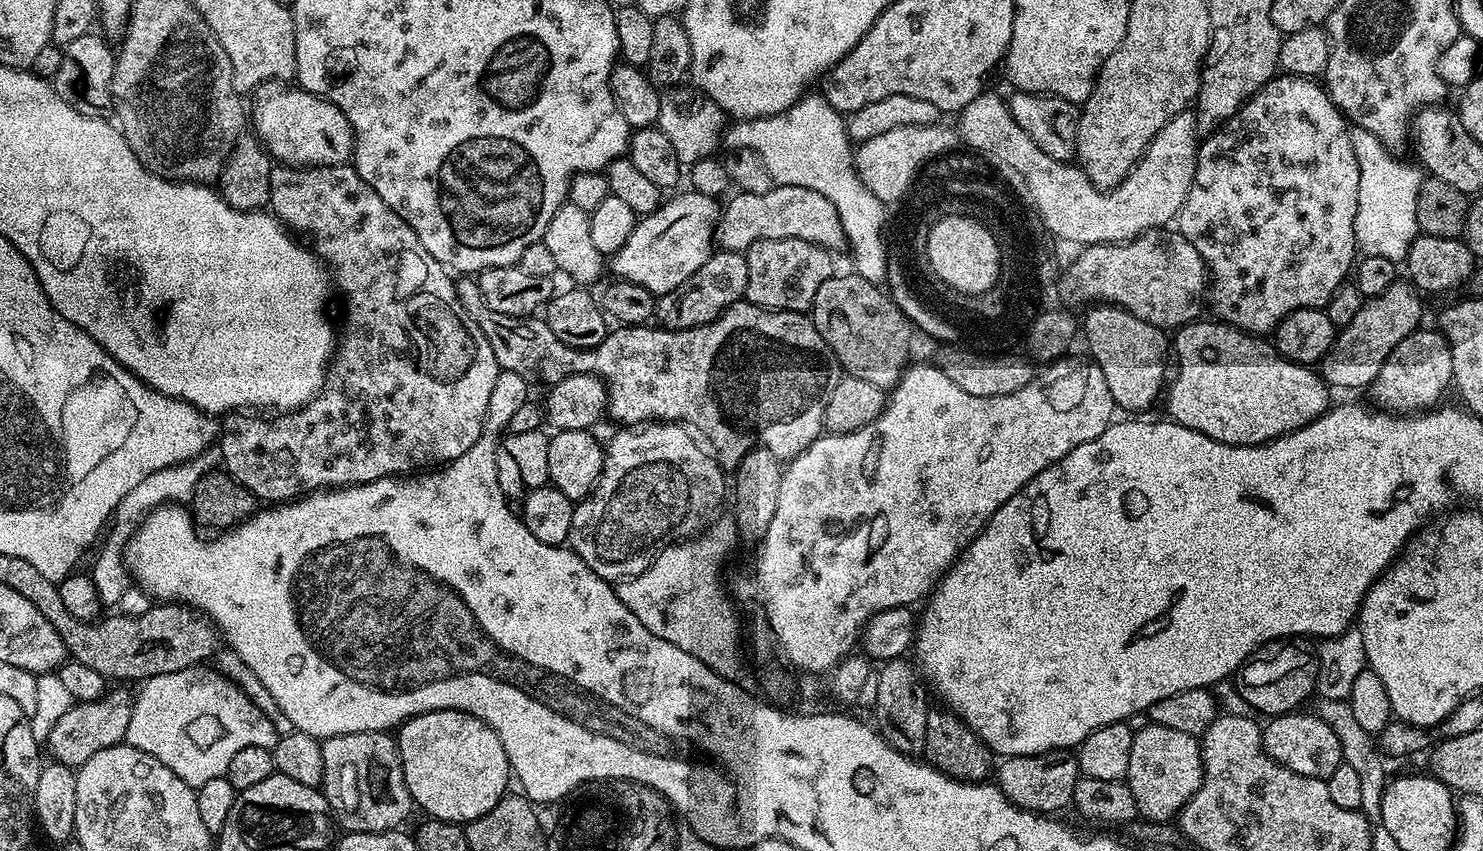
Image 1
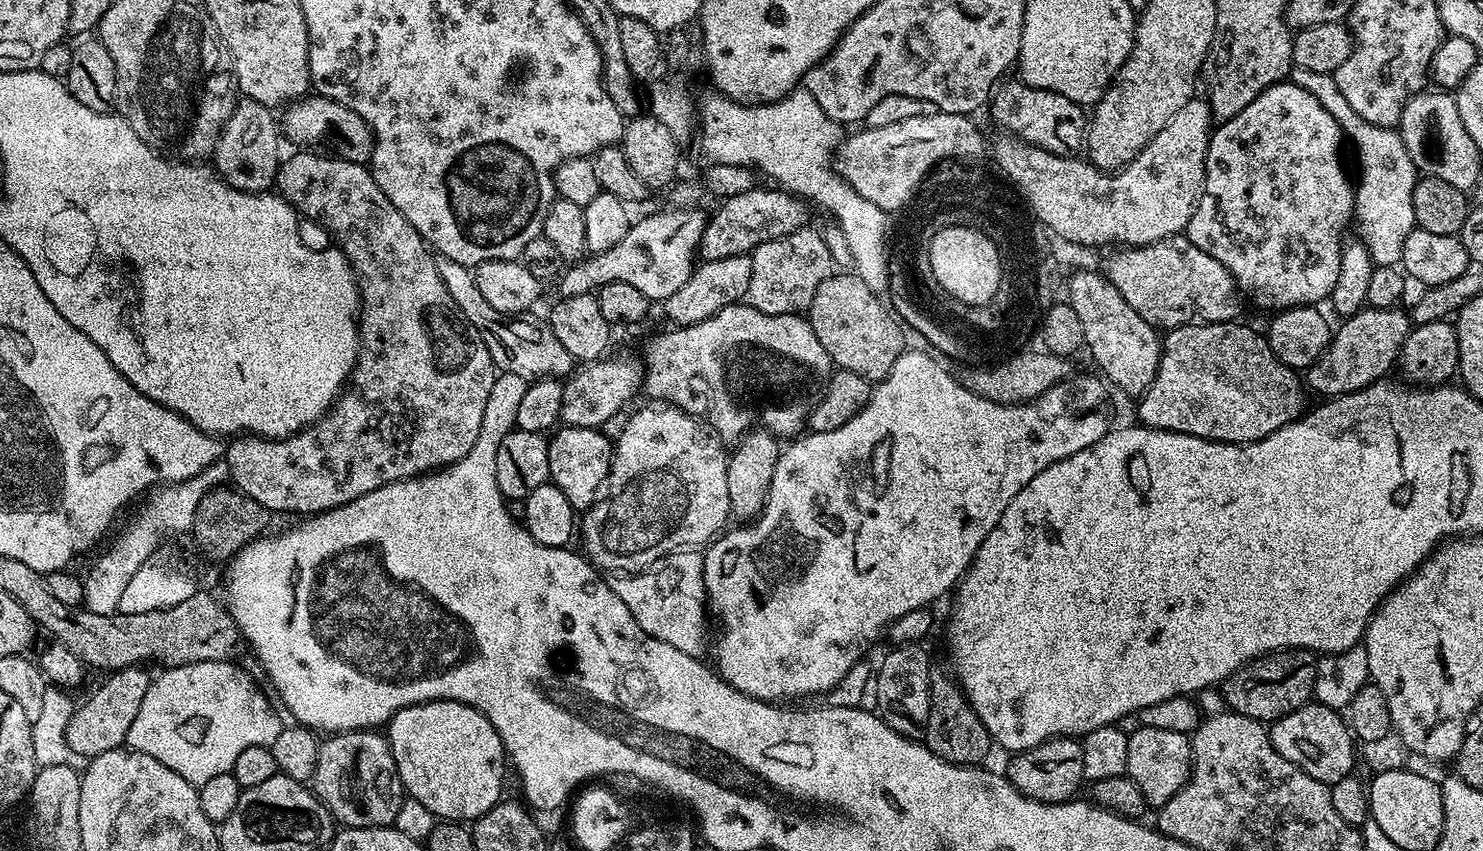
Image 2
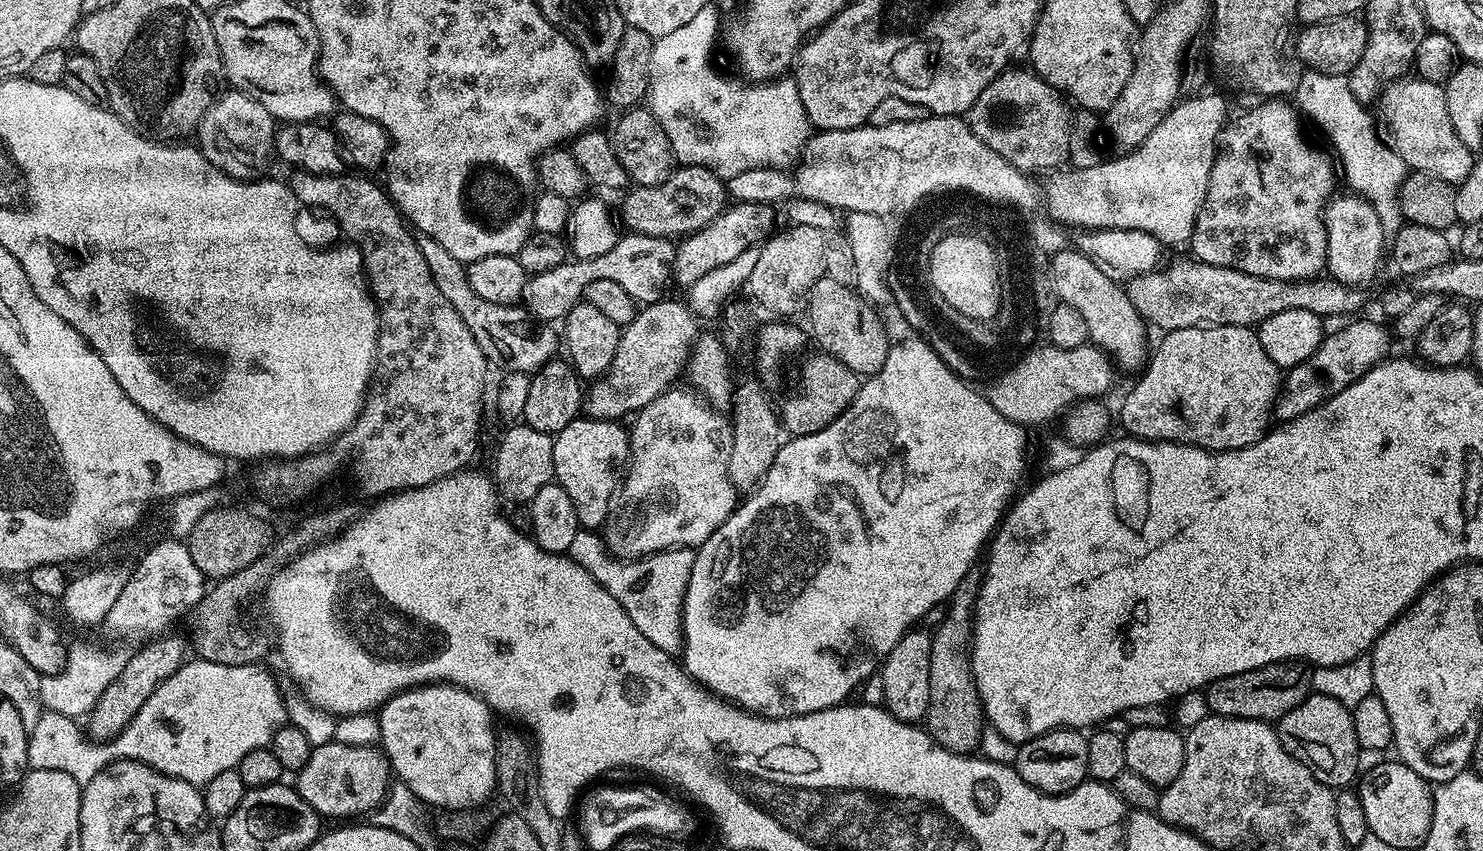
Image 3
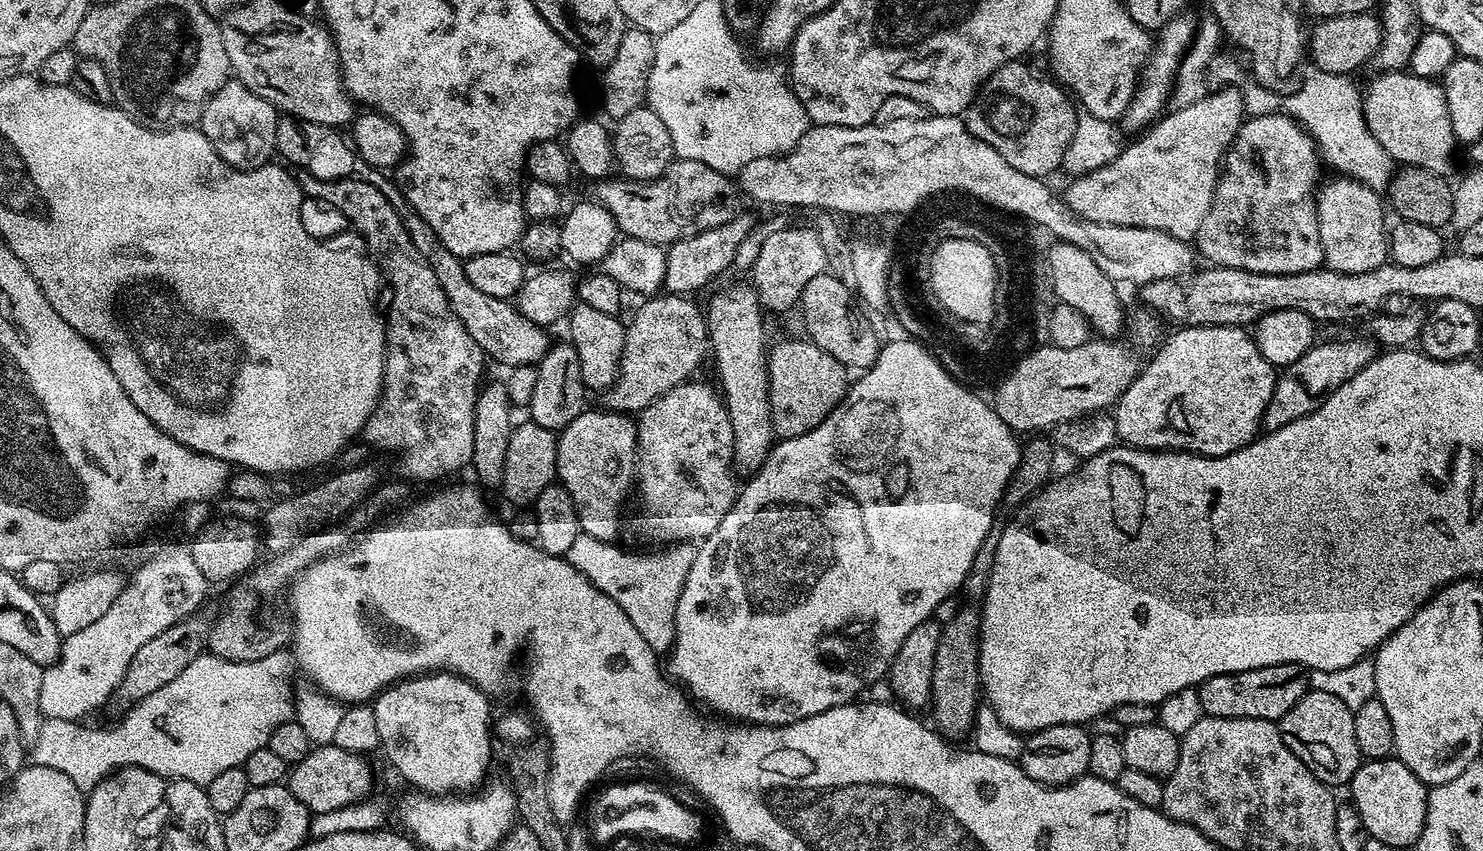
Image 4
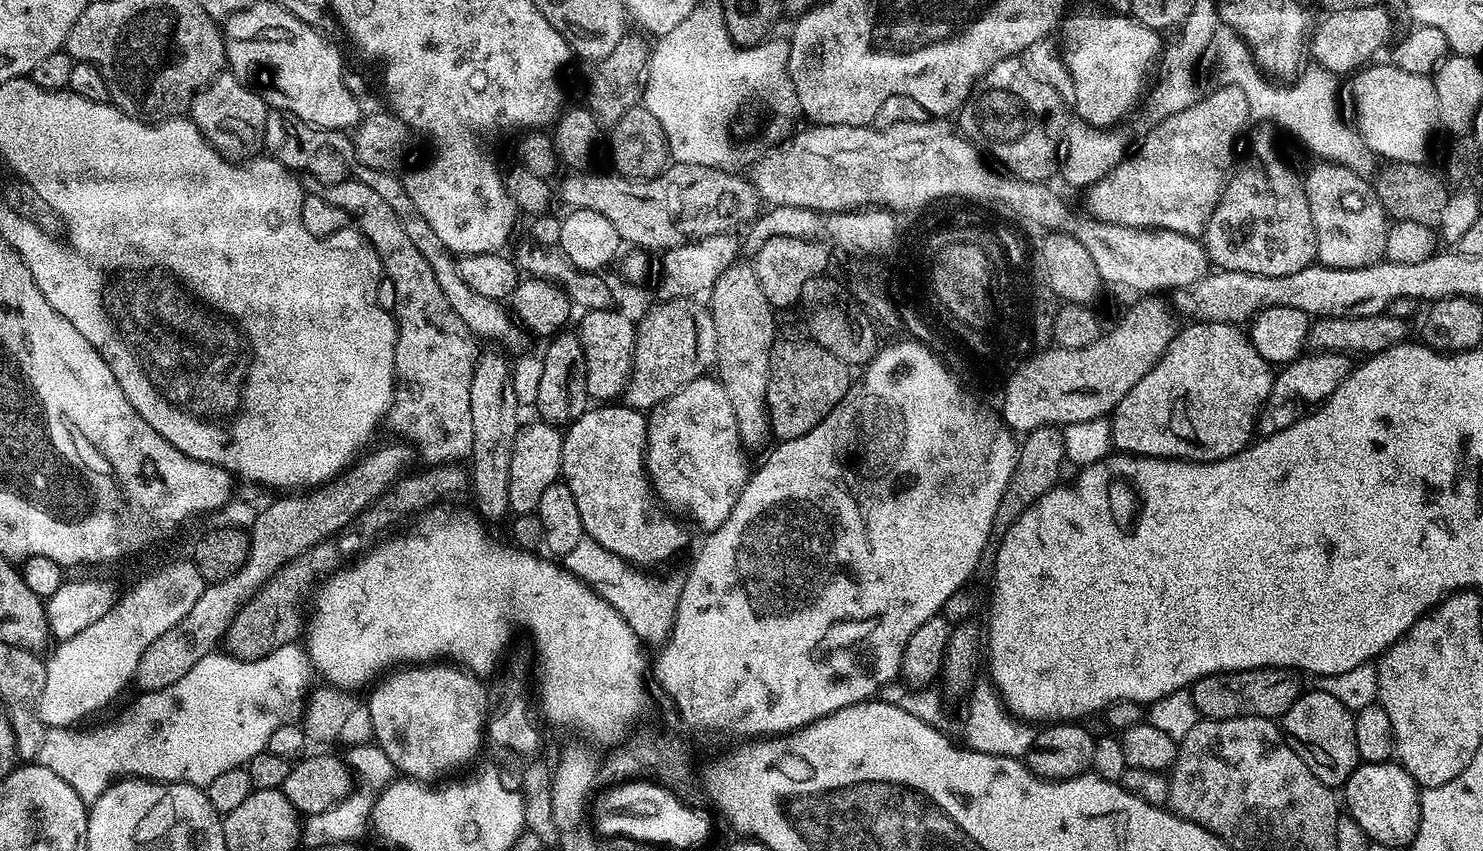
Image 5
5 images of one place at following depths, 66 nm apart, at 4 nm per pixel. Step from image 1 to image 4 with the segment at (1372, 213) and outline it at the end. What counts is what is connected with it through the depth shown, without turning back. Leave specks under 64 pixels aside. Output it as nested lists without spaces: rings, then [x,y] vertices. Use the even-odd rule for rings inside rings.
[[[1311,71],[1303,73],[1295,92],[1283,97],[1283,111],[1312,137],[1319,155],[1327,163],[1329,160],[1337,173],[1368,188],[1387,189],[1394,175],[1394,161],[1366,126],[1361,89],[1356,89],[1351,75]]]

